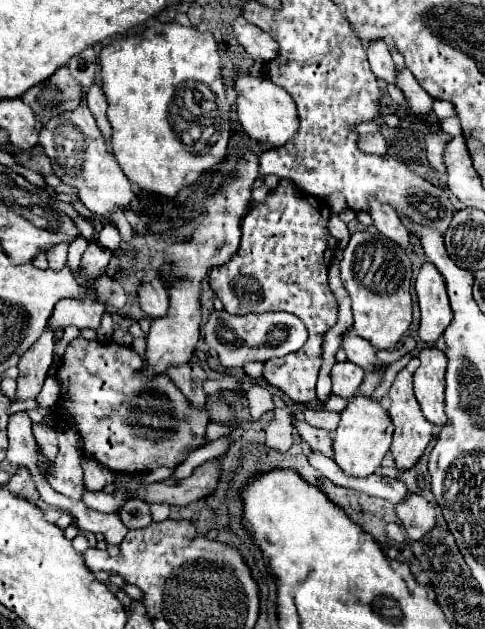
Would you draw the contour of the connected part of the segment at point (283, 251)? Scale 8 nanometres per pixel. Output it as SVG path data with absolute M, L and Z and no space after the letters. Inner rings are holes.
M280 179L278 187L274 189L267 197L266 202L259 204L264 209L248 209L248 213L242 219L242 241L240 247L236 251L236 255L232 255L228 265L220 265L220 267L212 267L212 273L208 273L210 277L210 287L216 293L216 297L220 297L220 301L224 303L224 309L228 313L266 313L266 311L288 311L292 315L298 315L298 319L302 319L302 323L308 329L308 341L304 343L304 347L292 355L284 355L278 359L270 359L266 361L264 367L264 379L278 387L280 391L284 391L294 403L304 403L304 401L314 401L316 399L316 379L318 379L318 371L322 365L322 337L324 333L336 325L336 317L338 317L338 305L336 299L332 295L332 291L328 289L328 265L336 253L336 239L330 235L328 231L328 219L330 219L330 207L300 191L290 179Z

